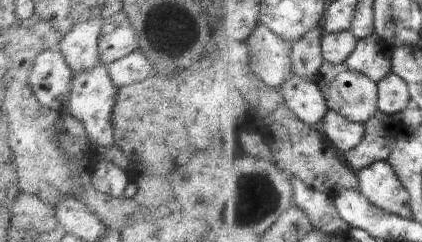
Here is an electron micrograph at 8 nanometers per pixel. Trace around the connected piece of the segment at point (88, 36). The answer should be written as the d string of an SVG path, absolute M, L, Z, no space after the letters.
M100 18L77 24L71 28L69 34L65 34L65 38L58 42L56 49L65 57L73 73L77 74L102 64L98 50L101 24Z

